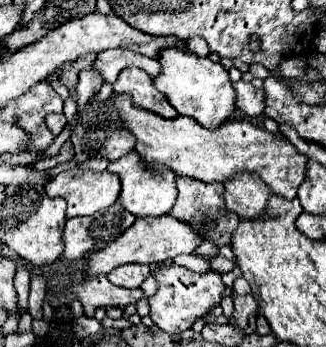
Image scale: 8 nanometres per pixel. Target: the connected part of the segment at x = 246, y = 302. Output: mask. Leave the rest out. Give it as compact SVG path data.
M240 295L234 299L234 319L230 319L230 323L236 323L238 327L242 327L242 319L248 319L248 315L256 315L258 313L258 305L254 301L254 297L248 295Z

